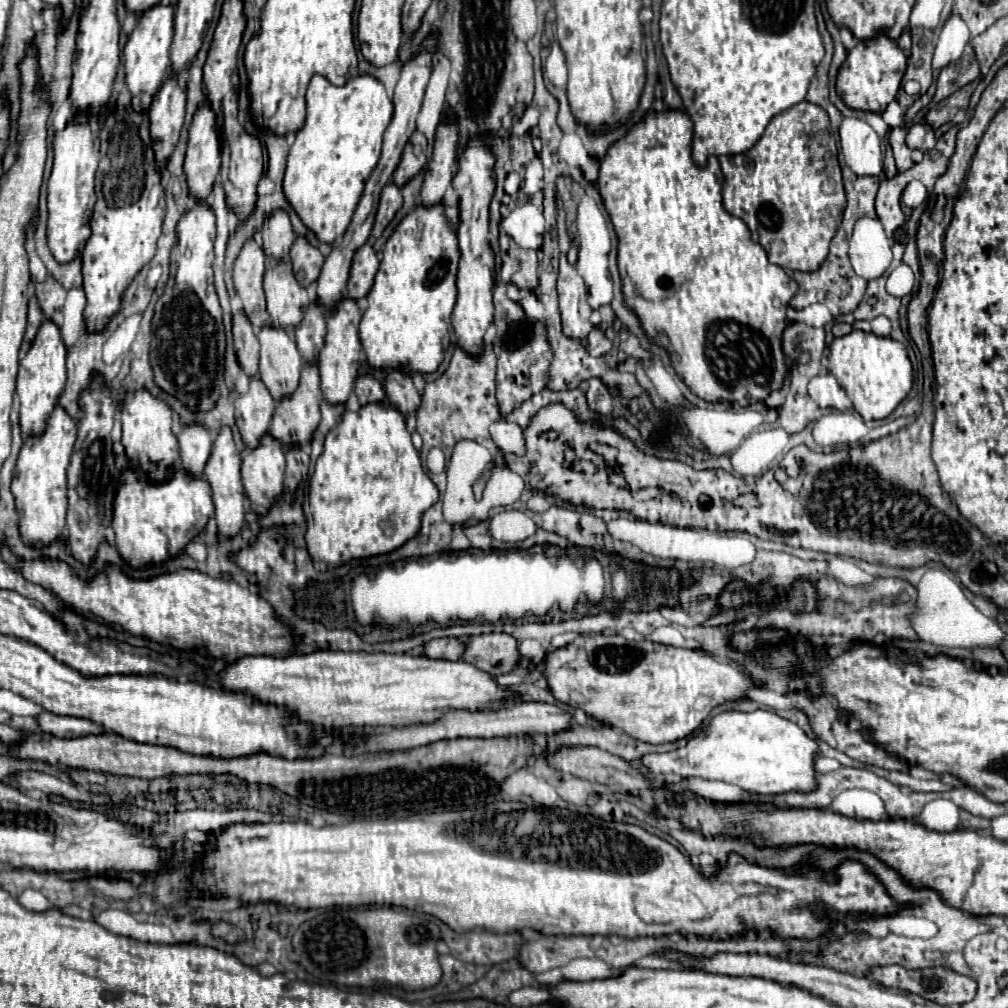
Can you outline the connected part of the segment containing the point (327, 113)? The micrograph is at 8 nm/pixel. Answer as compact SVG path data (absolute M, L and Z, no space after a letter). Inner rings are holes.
M370 74L356 76L354 80L348 80L344 86L334 86L324 76L314 76L310 80L306 92L306 122L302 130L298 130L296 142L290 148L282 190L290 206L296 210L298 218L306 224L306 228L310 228L316 234L320 242L332 244L346 232L352 214L358 206L358 200L362 196L364 182L378 164L382 150L382 136L392 120L392 112L394 106L382 82L378 82Z

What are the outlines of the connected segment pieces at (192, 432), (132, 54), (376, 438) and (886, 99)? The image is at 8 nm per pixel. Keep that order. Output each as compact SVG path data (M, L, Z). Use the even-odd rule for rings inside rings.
M192 424L182 428L180 436L180 464L186 472L194 472L194 476L204 474L206 460L210 458L214 436L200 424Z
M156 4L154 8L146 10L132 32L132 36L126 42L124 48L124 74L126 74L126 86L132 94L132 108L150 108L150 102L154 98L154 92L162 86L162 80L166 80L166 72L170 72L170 44L172 44L172 20L174 20L174 8Z
M366 404L358 412L344 412L340 424L328 432L324 452L310 478L309 506L304 510L310 558L336 568L350 560L394 552L418 534L422 514L436 502L438 488L420 464L420 454L412 446L402 412L388 404Z
M882 34L870 42L858 42L854 50L848 52L848 58L844 60L838 72L836 90L848 108L882 114L886 106L896 100L904 72L906 72L904 52L888 36Z

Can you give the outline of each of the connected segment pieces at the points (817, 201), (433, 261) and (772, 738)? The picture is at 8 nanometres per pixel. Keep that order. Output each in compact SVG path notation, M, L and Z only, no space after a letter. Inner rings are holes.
M800 102L774 116L752 150L718 160L724 174L724 208L744 220L752 238L766 250L768 260L786 272L818 270L846 208L838 148L828 114L812 102Z
M416 206L394 230L384 246L384 258L378 268L374 286L368 294L368 308L360 320L360 340L366 352L366 360L372 368L390 370L406 368L414 374L432 374L444 360L444 352L450 346L452 336L452 308L456 302L456 268L458 268L458 238L450 222L444 218L444 206Z
M756 710L756 712L724 712L710 720L710 734L702 730L698 736L690 738L686 746L666 752L666 754L644 754L640 758L642 768L646 768L650 774L678 774L682 778L704 778L704 780L722 780L728 784L736 784L746 792L762 794L762 796L774 796L774 794L786 794L786 792L812 792L818 788L816 782L816 770L814 762L818 756L818 742L806 736L802 728L798 728L794 722L778 716L770 710Z

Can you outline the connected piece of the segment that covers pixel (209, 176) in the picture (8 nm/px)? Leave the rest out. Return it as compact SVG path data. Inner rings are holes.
M204 102L194 116L184 160L188 194L194 196L198 202L204 202L212 192L218 168L220 168L220 144L216 134L216 116Z

